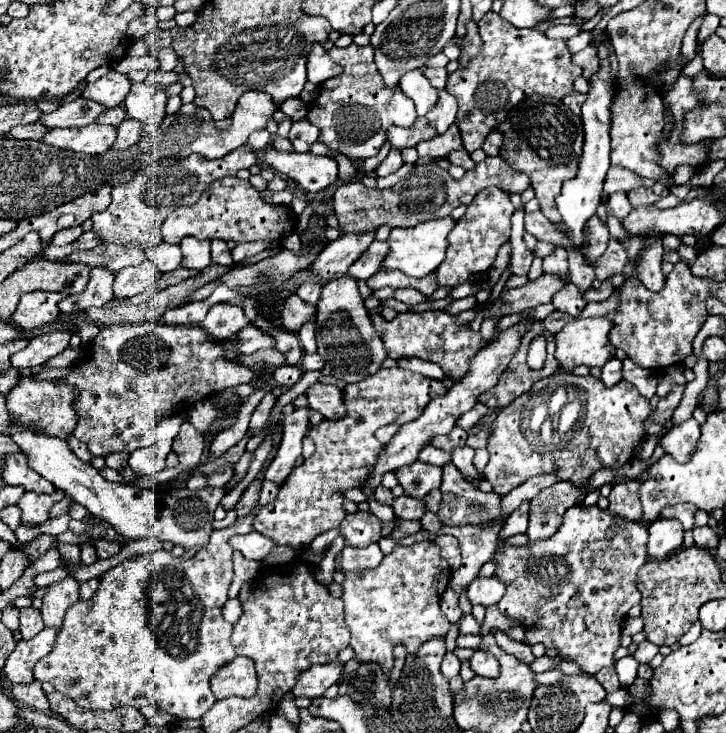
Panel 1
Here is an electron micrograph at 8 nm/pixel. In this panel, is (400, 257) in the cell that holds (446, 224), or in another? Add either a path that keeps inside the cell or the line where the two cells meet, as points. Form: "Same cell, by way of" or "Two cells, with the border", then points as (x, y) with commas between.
Same cell, by way of (422, 243)

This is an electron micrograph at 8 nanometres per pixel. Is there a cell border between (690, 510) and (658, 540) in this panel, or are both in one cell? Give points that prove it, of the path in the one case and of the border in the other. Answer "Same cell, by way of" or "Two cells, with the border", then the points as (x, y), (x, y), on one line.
Two cells, with the border (662, 517), (667, 519), (679, 520), (685, 532)

